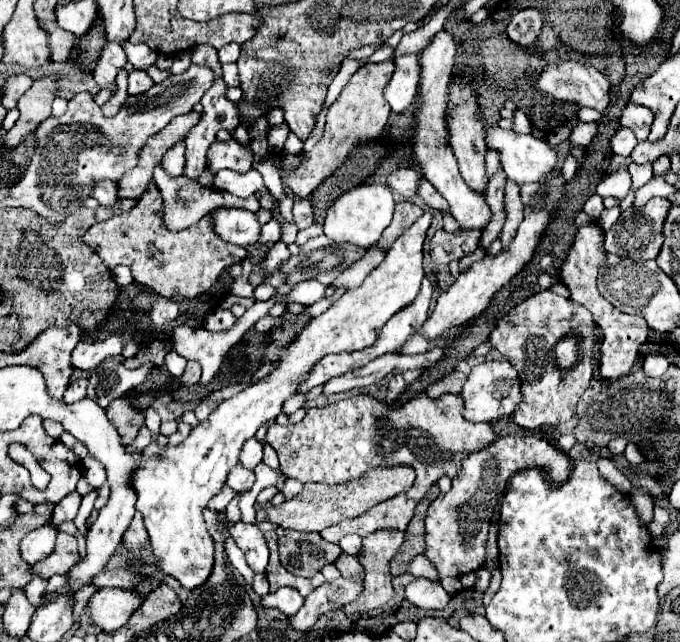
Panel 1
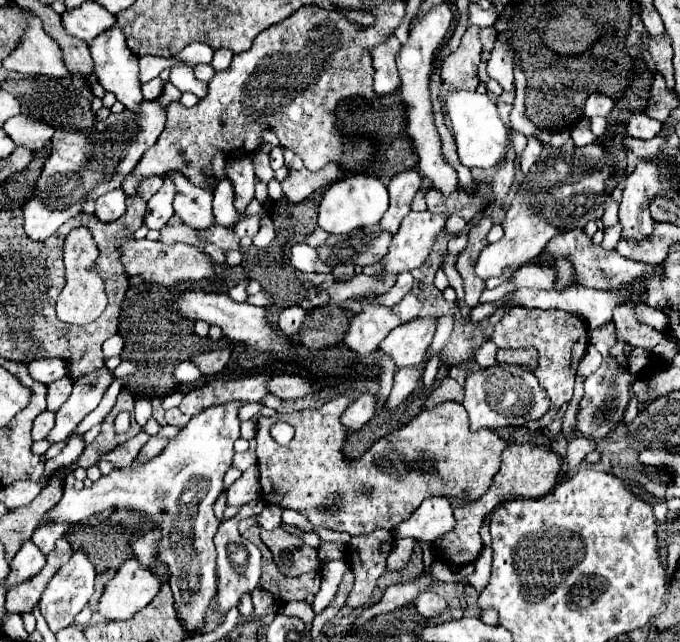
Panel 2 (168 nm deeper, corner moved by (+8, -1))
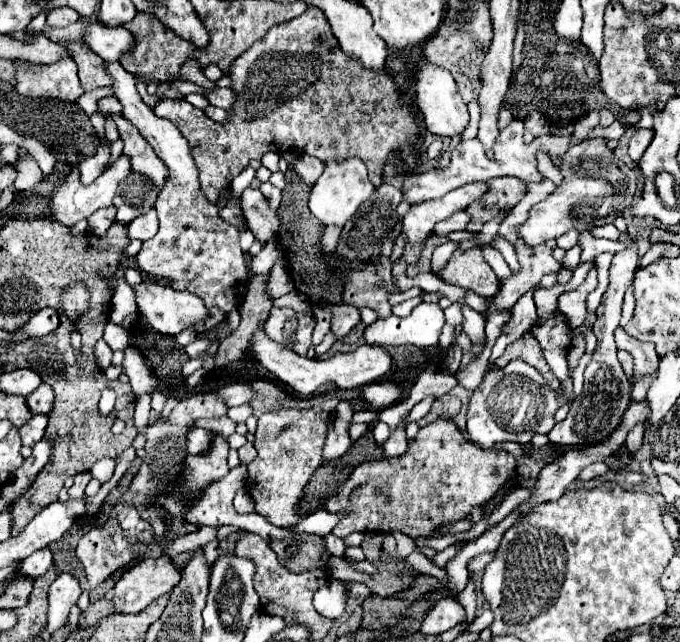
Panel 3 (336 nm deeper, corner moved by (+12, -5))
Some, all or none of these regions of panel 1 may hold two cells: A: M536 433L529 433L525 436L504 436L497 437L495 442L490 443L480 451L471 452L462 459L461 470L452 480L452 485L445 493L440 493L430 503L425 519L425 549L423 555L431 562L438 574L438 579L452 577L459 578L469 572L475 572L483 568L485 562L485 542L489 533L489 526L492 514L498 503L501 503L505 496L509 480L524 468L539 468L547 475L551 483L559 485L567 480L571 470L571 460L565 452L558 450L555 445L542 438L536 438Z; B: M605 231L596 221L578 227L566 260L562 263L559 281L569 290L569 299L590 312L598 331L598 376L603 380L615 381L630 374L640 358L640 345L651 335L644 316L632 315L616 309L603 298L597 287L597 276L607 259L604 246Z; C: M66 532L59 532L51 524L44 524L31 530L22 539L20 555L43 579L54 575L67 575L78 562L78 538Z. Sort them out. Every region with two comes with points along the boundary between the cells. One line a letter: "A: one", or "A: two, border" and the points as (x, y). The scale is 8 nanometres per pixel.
A: one
B: one
C: two, border (58, 531), (51, 552), (34, 565)

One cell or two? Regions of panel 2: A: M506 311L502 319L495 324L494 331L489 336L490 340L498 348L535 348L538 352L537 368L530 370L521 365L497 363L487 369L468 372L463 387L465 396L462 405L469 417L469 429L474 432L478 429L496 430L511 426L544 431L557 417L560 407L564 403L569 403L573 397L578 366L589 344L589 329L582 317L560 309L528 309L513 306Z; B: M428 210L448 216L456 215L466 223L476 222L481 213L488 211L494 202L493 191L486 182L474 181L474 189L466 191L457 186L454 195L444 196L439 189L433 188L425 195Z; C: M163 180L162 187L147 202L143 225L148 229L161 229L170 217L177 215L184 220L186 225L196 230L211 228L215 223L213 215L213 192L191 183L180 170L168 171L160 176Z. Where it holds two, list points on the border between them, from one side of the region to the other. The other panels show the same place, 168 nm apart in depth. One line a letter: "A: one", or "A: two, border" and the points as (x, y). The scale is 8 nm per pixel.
A: two, border (533, 370), (550, 402), (548, 410), (537, 420), (531, 420), (527, 427)
B: one
C: two, border (163, 180), (168, 179), (174, 186), (172, 208), (175, 214)

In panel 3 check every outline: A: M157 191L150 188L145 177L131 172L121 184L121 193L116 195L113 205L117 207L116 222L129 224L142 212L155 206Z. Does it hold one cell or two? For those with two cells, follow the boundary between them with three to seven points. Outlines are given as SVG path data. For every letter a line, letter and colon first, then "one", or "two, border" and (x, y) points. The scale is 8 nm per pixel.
A: one

